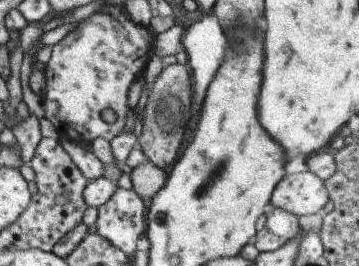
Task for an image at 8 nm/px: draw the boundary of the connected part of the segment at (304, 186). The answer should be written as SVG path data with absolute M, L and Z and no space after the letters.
M314 173L286 174L271 195L270 205L296 217L320 214L329 201L325 182Z

